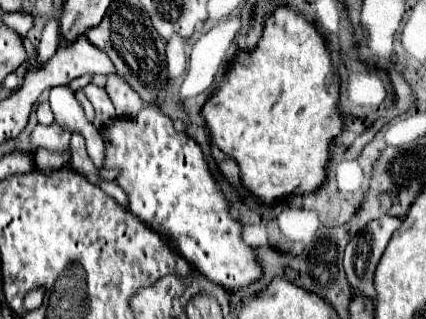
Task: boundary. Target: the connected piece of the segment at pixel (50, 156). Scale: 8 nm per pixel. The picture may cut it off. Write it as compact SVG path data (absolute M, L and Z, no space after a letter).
M40 148L36 150L33 154L34 162L37 163L39 169L61 169L65 167L69 161L71 161L71 151L48 151L46 149Z

